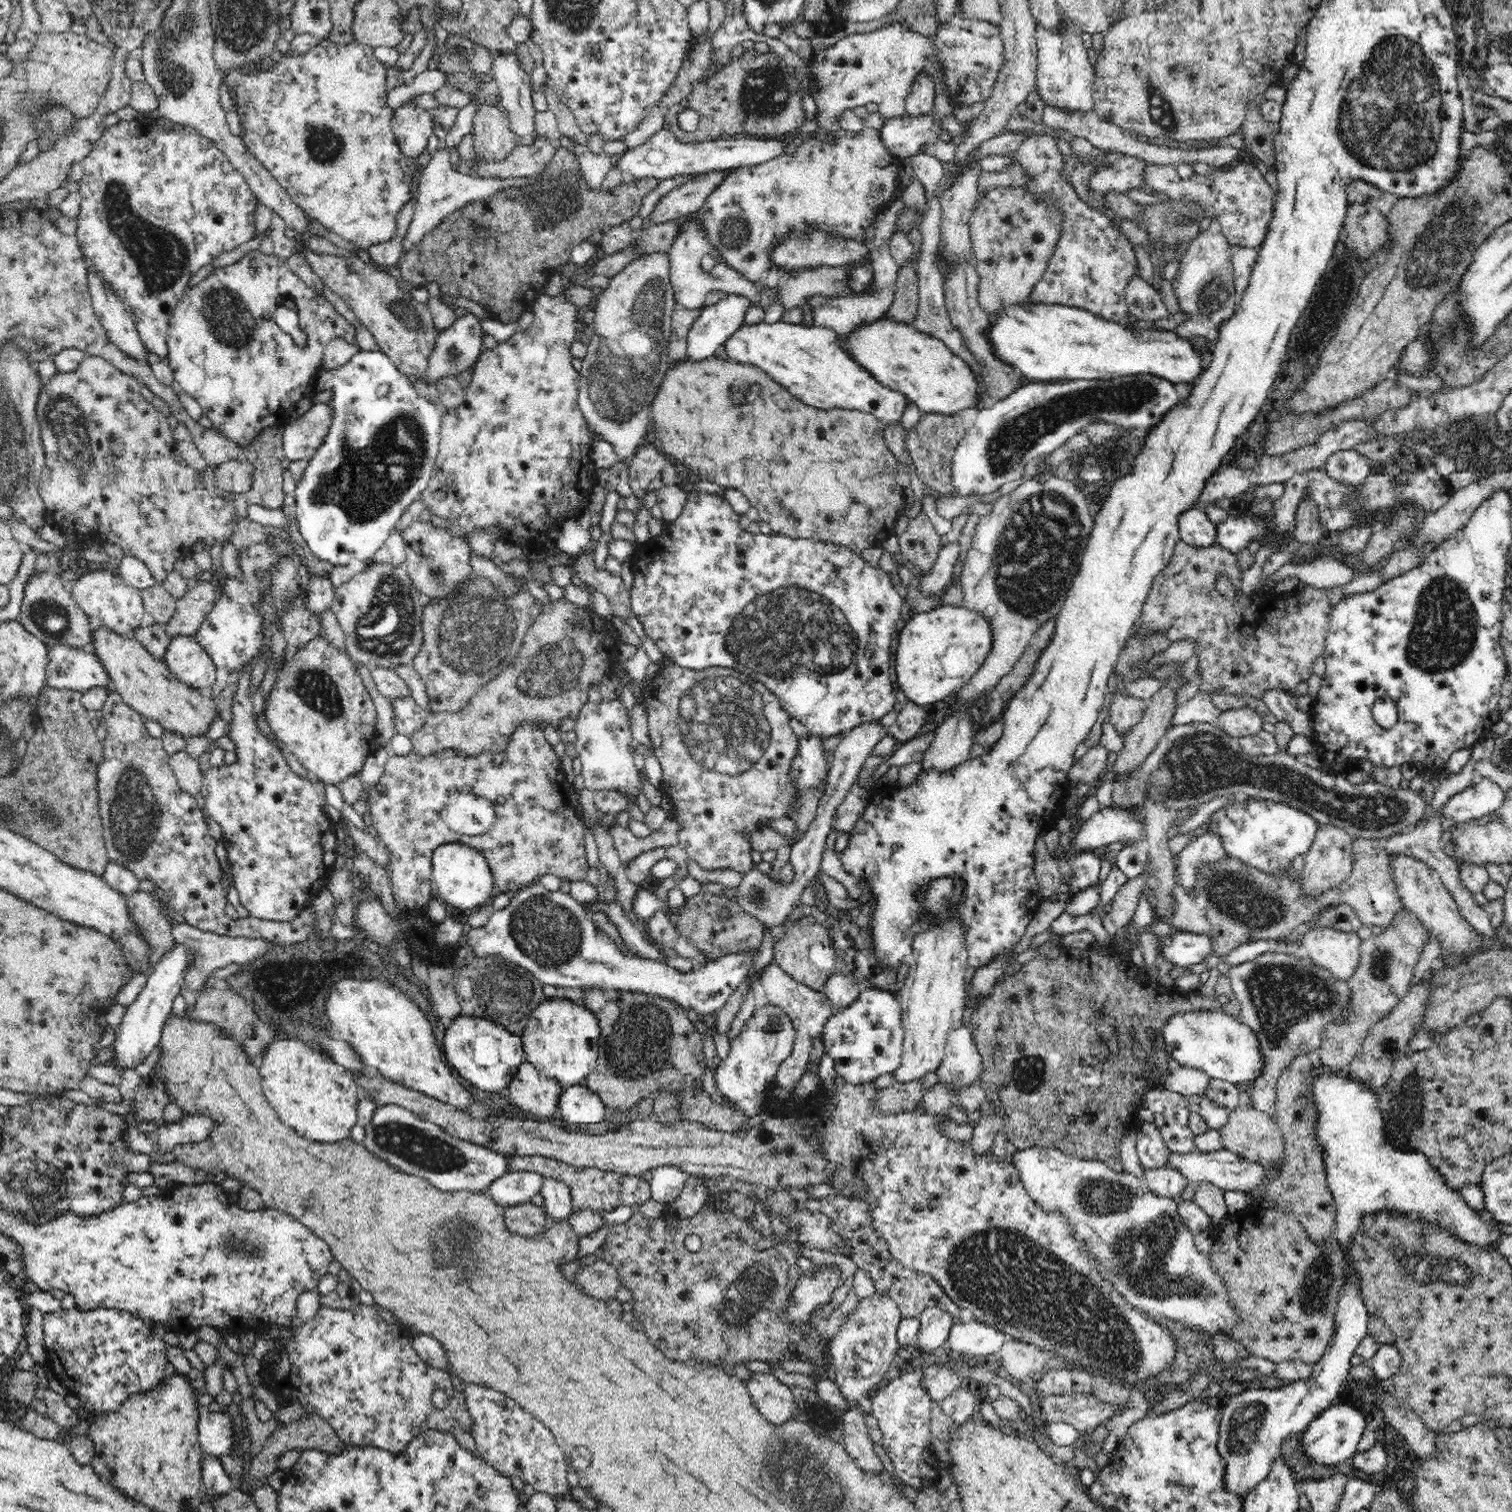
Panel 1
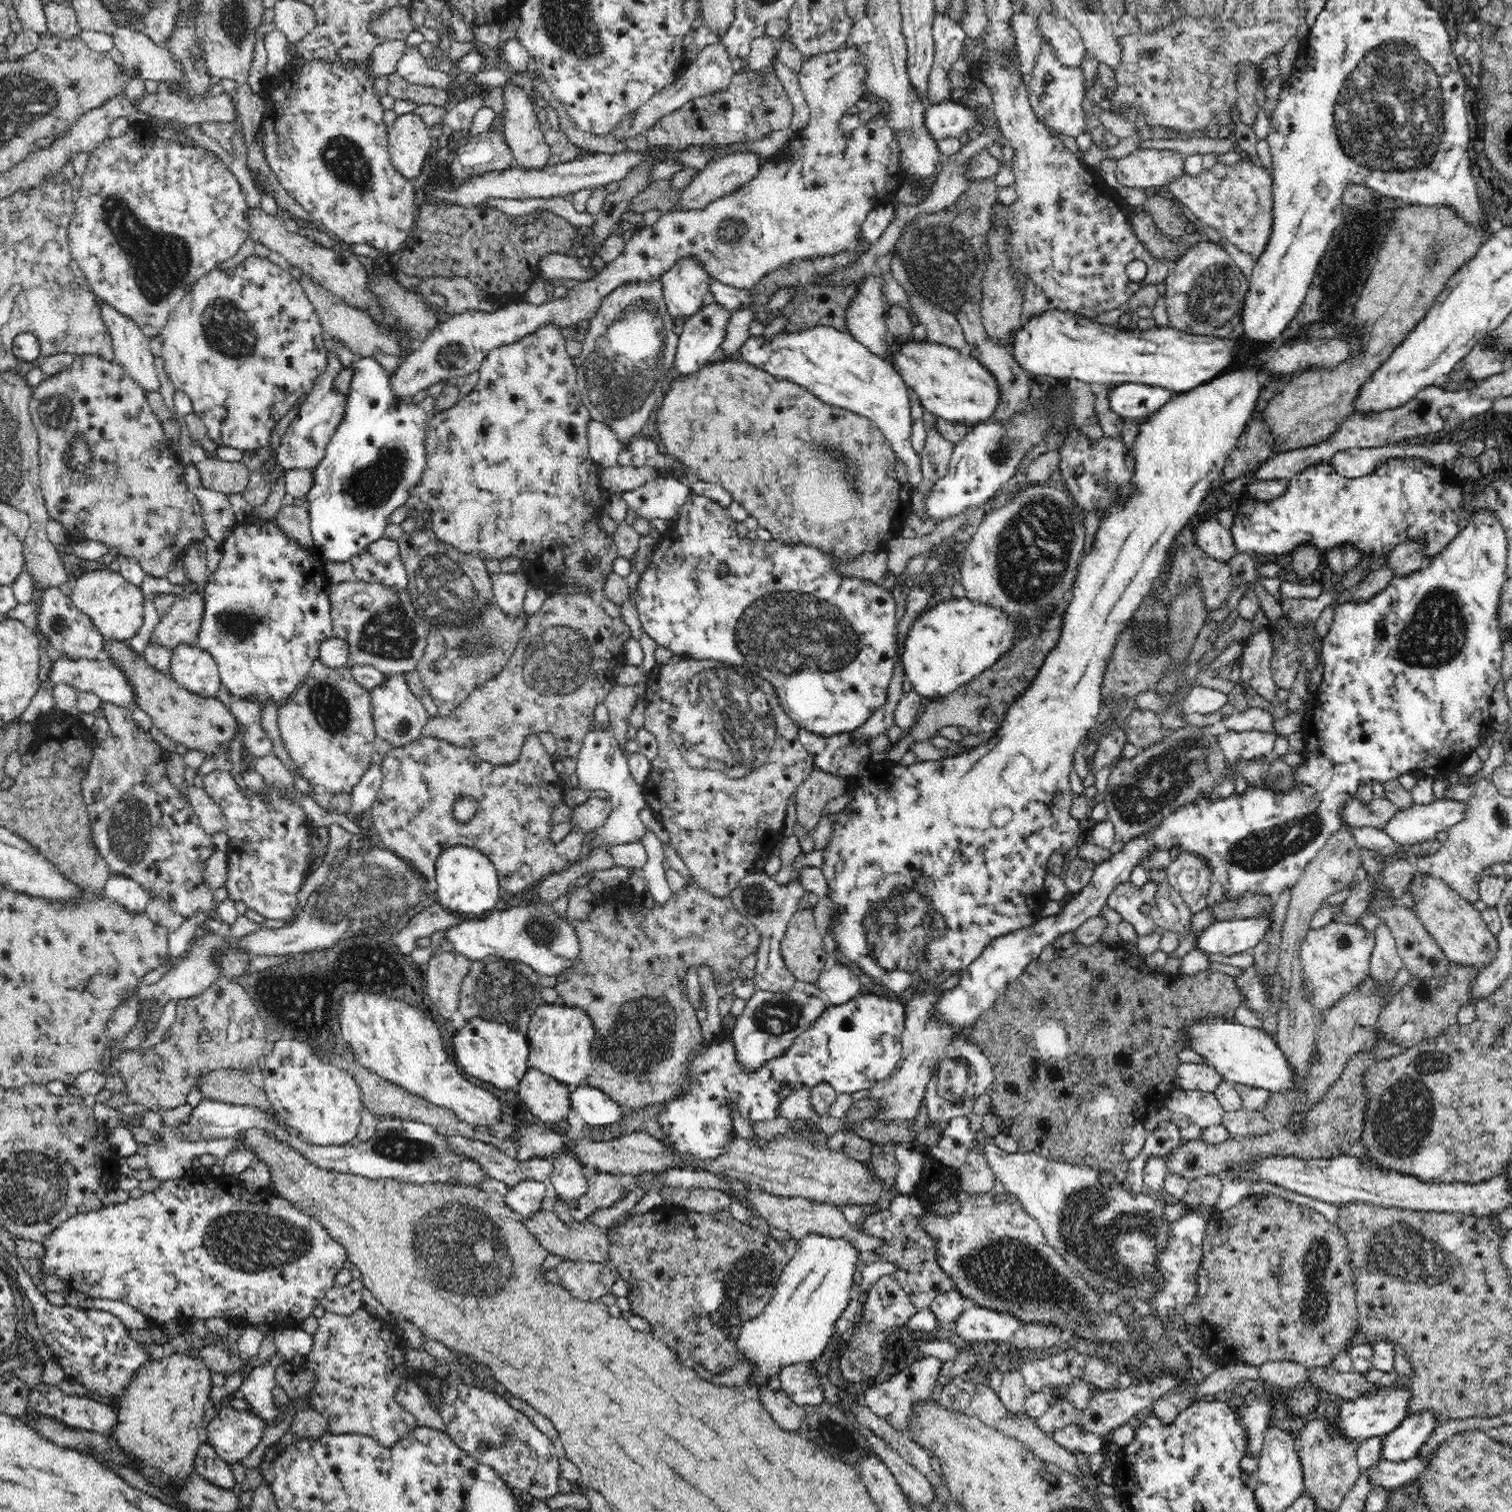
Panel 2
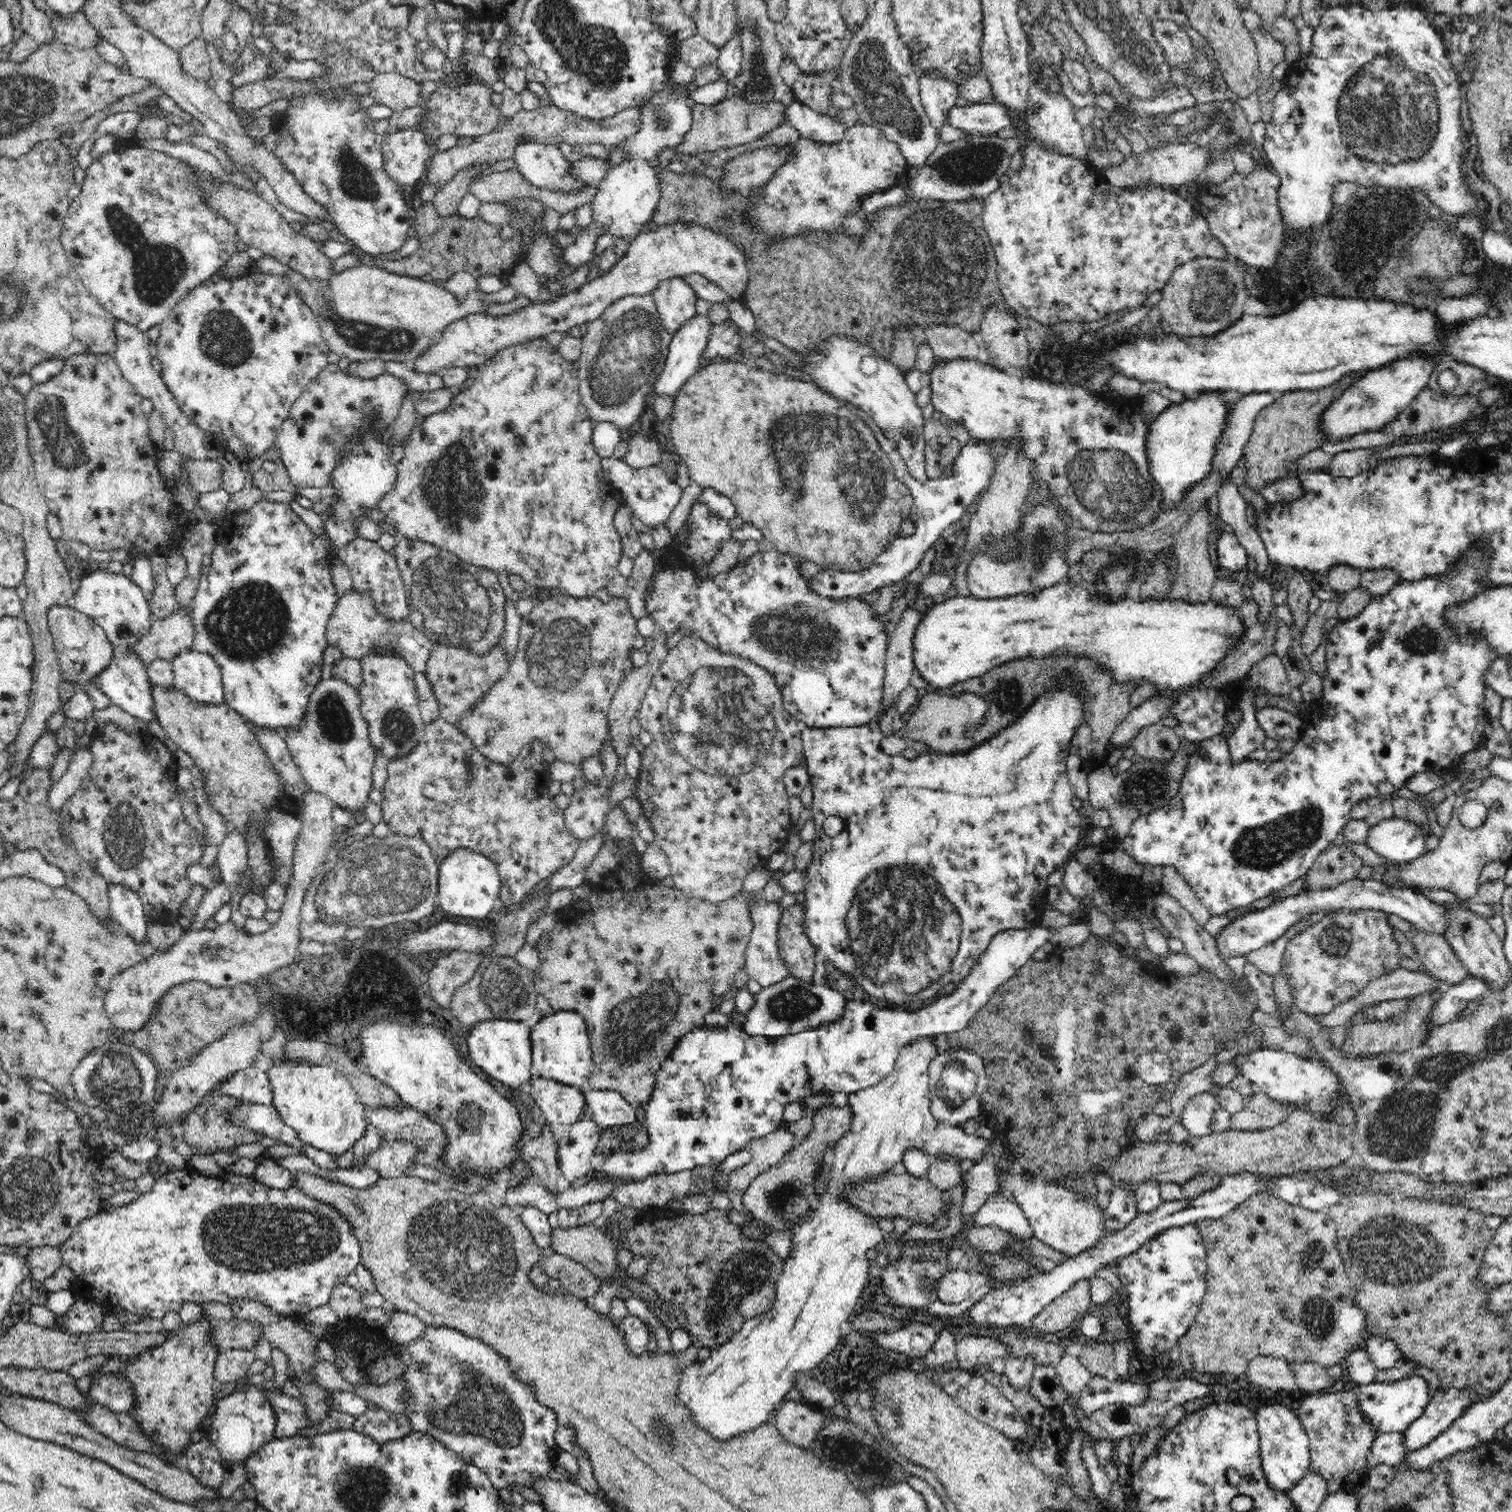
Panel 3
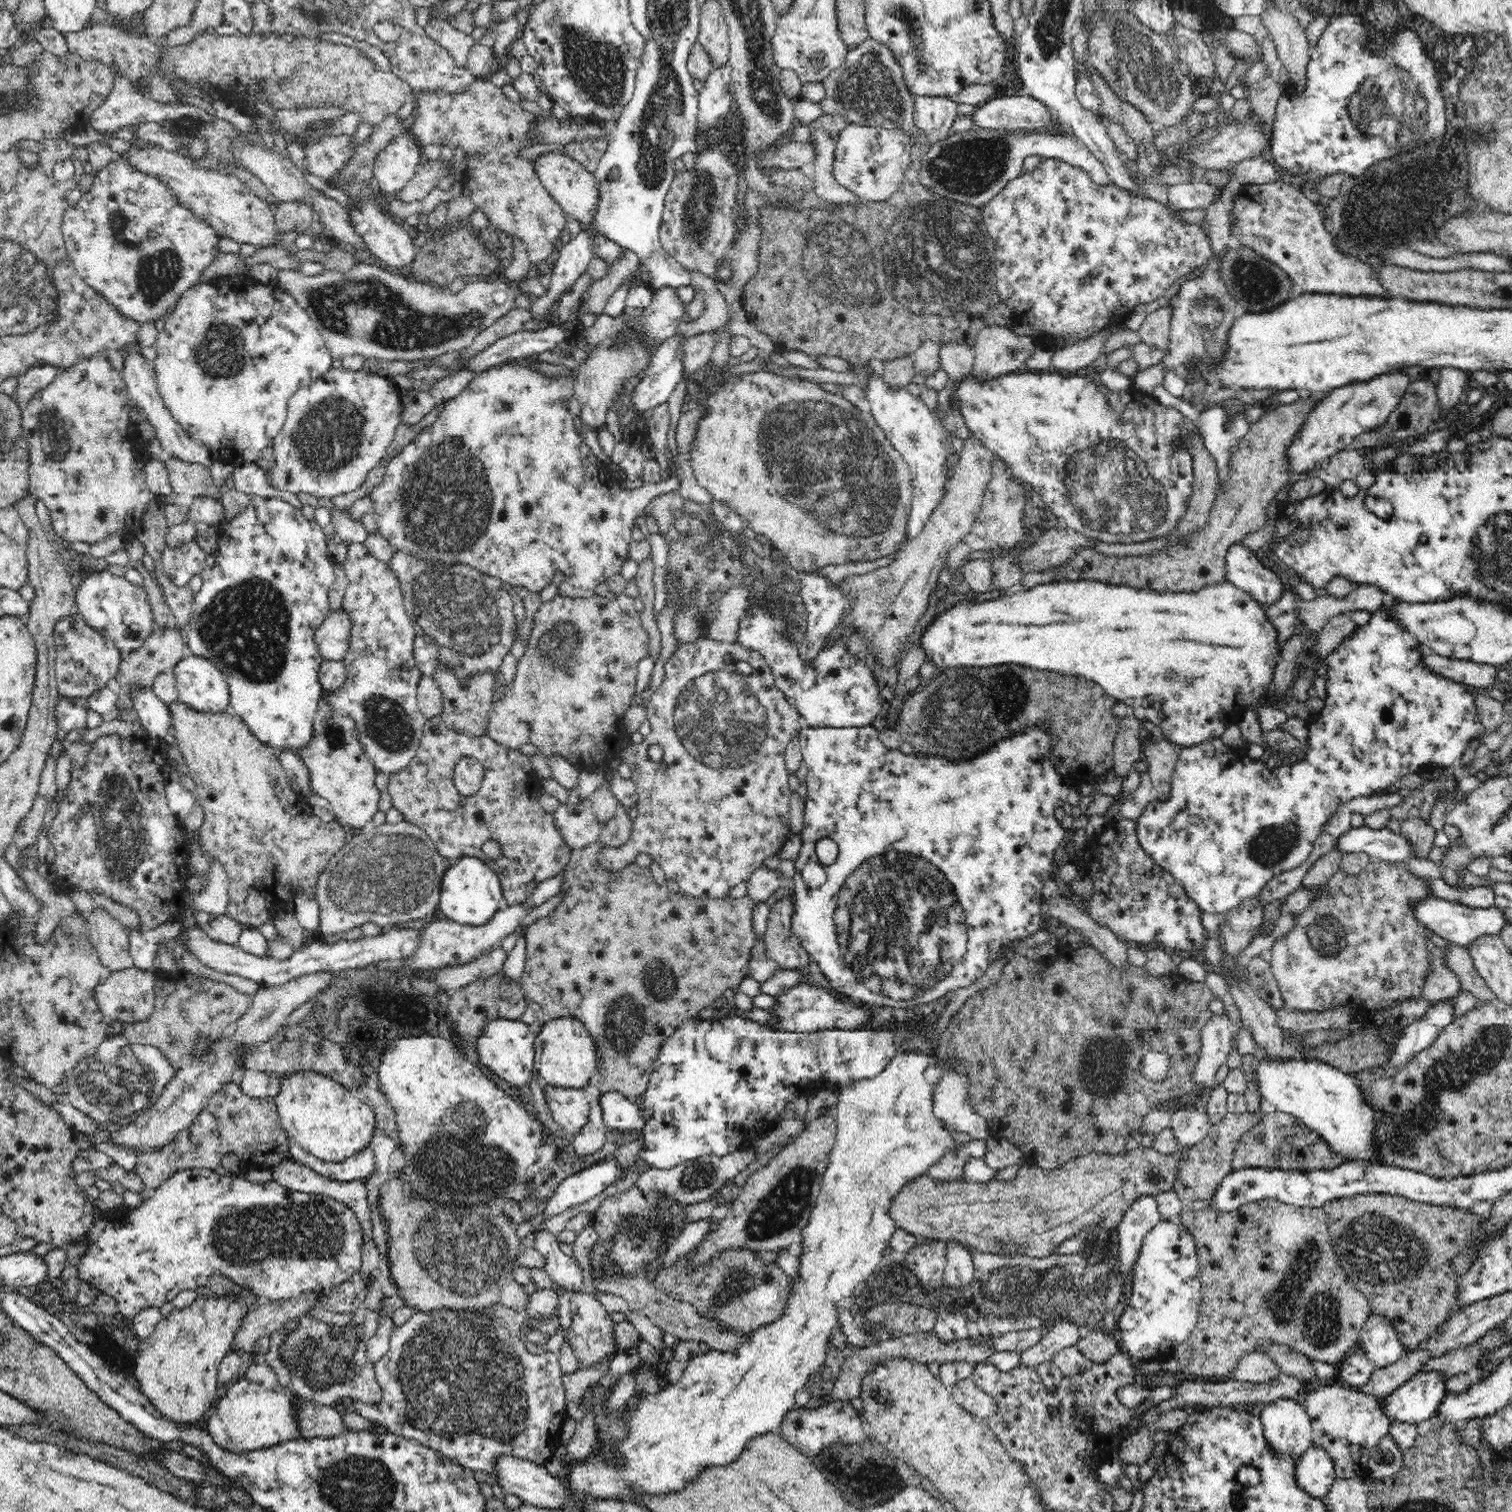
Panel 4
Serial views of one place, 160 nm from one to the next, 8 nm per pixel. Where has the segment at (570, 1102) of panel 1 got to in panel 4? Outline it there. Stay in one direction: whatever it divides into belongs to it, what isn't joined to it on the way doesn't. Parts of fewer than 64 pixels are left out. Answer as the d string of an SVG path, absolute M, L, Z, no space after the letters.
M607 1092L601 1095L603 1119L609 1129L619 1131L643 1131L646 1124L638 1101L626 1099L618 1092Z

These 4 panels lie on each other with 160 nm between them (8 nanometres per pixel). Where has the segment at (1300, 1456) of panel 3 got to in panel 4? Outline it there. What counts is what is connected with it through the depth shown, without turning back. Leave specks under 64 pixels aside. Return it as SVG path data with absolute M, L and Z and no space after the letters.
M1278 1398L1258 1408L1261 1422L1272 1446L1300 1456L1313 1442L1312 1419L1293 1398Z

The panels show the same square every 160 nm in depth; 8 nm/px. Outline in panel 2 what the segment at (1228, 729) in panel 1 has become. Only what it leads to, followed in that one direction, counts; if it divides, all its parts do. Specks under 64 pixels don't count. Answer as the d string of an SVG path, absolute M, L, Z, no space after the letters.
M1248 707L1245 711L1234 712L1222 719L1225 727L1232 730L1259 730L1278 737L1276 732L1276 716L1272 712L1266 711L1260 707Z

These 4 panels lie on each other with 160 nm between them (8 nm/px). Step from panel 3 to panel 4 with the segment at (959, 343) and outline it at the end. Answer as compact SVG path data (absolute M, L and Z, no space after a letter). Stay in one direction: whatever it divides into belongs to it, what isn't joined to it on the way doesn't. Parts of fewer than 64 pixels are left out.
M944 345L941 348L942 369L947 372L949 380L957 386L970 378L970 370L974 358L973 349L968 349L966 345Z

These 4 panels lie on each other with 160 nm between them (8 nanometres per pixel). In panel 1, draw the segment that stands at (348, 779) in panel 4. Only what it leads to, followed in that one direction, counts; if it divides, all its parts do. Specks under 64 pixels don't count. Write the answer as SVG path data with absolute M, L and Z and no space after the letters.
M326 636L318 638L318 640L312 640L308 642L306 649L303 649L297 660L294 663L286 666L283 670L282 676L276 678L275 683L270 690L267 701L265 702L265 718L270 725L271 730L275 733L275 736L284 742L286 748L290 750L293 756L299 760L300 764L308 770L309 774L324 781L326 784L341 784L350 776L355 776L356 773L360 773L364 766L365 760L368 755L373 751L374 743L376 741L376 720L377 712L372 697L368 693L366 686L364 686L364 680L356 668L359 666L357 662L351 660L351 657L347 652L340 652L338 648L334 648L333 644L326 639Z

